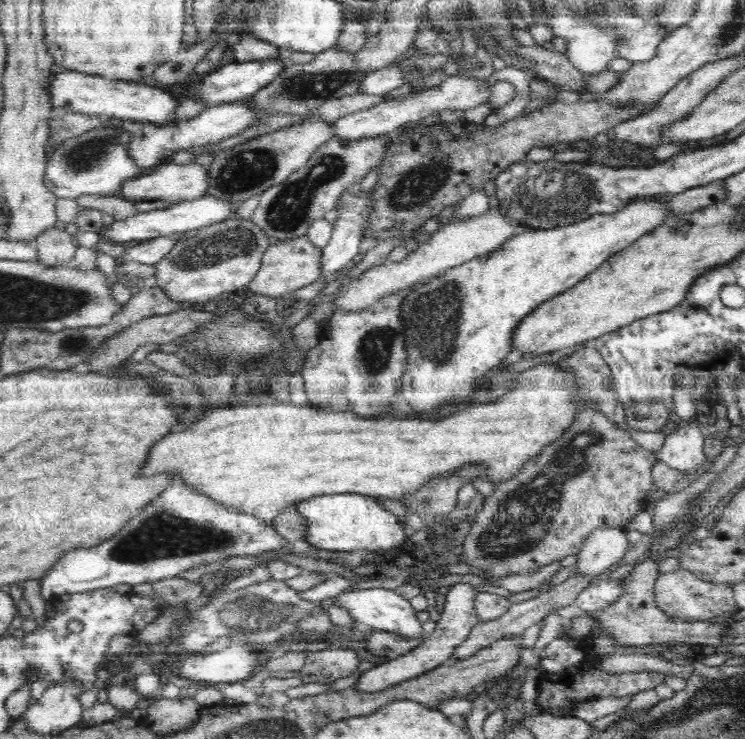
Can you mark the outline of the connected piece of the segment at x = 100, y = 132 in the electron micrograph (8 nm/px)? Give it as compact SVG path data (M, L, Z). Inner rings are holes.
M103 127L83 133L67 142L56 146L48 153L47 168L43 183L53 196L57 198L76 198L92 195L117 194L126 179L140 174L140 167L132 162L126 144L138 135L124 133L116 127Z

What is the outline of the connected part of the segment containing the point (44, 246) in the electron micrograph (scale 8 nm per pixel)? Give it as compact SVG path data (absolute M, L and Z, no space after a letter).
M58 228L48 230L35 243L39 262L50 268L73 262L77 247L70 234Z

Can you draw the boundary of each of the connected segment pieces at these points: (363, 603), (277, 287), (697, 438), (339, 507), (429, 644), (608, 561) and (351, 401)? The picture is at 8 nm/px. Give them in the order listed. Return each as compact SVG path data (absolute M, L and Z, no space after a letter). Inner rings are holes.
M366 588L354 592L344 591L336 596L336 606L346 608L354 622L362 622L374 630L382 630L382 633L395 633L412 639L423 636L422 624L418 621L411 603L394 590Z
M306 236L293 240L281 241L270 245L261 256L261 265L253 276L252 282L247 286L251 293L278 298L294 293L295 290L304 288L322 277L320 270L320 257L322 251L306 239Z
M695 414L684 419L676 432L665 435L665 442L658 452L659 460L676 470L693 474L705 466L704 449L709 440L696 423Z
M356 493L325 494L294 505L296 513L305 521L307 533L304 537L312 547L344 552L358 549L380 552L400 546L406 538L403 515L375 497Z
M454 584L450 590L445 590L446 604L441 613L442 618L438 620L434 632L419 644L416 649L404 654L396 660L386 661L380 665L376 665L369 670L365 670L364 674L358 679L358 682L350 688L361 691L379 691L410 680L415 676L428 672L429 669L436 668L438 664L442 664L454 654L454 650L470 635L471 628L480 623L479 617L476 615L474 600L478 592L477 588L470 584Z
M624 525L594 530L581 544L574 575L596 576L604 573L604 570L617 566L629 547Z
M404 287L392 291L364 310L336 311L330 317L330 330L324 332L324 338L318 342L316 348L304 354L303 350L297 351L297 356L304 358L304 388L308 398L304 402L310 402L316 410L325 412L348 412L356 414L360 418L383 418L392 408L392 400L398 392L398 382L406 373L408 366L408 353L404 345L402 329L403 304L412 294L412 287Z

